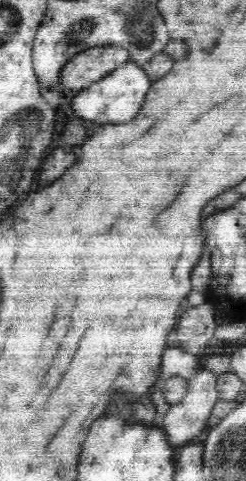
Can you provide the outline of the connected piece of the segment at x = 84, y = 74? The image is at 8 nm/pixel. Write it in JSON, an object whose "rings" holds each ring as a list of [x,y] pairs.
{"rings":[[[116,45],[92,46],[69,60],[70,64],[62,68],[60,80],[63,86],[79,92],[129,60],[129,52],[124,48]]]}

